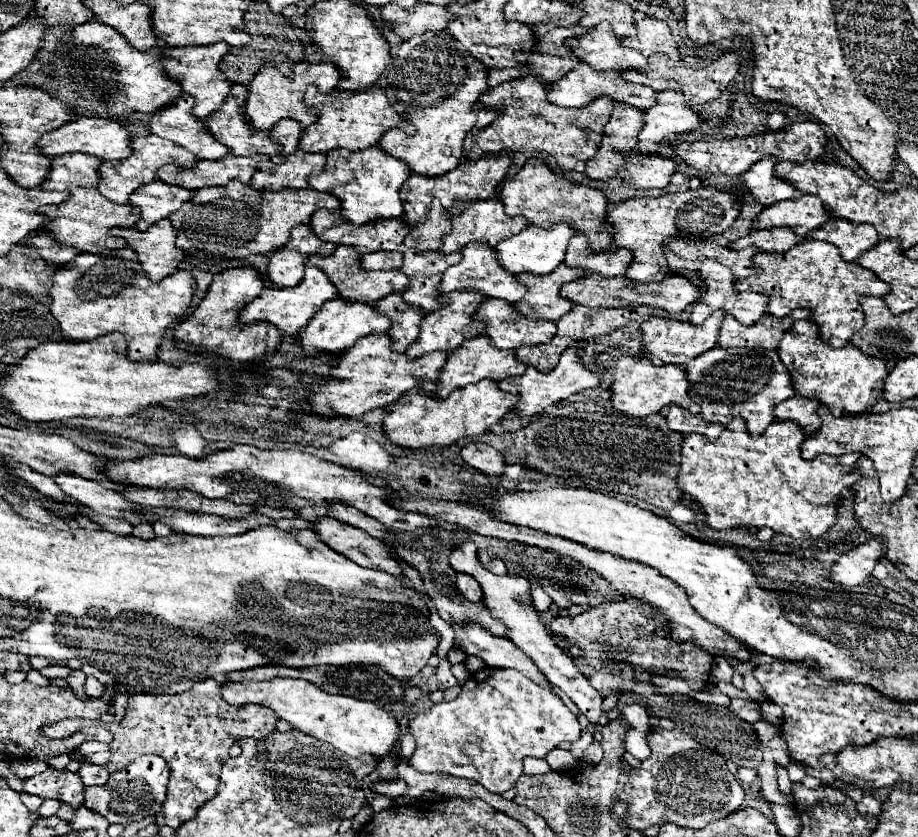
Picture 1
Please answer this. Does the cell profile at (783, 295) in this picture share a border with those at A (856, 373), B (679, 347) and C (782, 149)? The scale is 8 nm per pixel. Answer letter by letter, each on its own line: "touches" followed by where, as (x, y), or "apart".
A: touches (824, 341)
B: apart
C: apart

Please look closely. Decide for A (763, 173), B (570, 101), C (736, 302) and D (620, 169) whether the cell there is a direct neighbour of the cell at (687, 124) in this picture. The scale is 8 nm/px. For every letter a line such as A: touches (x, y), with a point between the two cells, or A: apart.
A: apart
B: touches (654, 103)
C: apart
D: touches (640, 127)

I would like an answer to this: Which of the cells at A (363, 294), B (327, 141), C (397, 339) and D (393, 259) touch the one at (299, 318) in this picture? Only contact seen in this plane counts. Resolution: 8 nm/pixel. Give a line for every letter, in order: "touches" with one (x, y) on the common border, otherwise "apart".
A: touches (325, 275)
B: apart
C: apart
D: apart

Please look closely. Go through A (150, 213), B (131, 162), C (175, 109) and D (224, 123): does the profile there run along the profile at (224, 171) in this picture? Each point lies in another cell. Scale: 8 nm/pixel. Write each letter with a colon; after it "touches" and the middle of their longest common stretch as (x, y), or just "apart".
A: touches (174, 185)
B: touches (175, 165)
C: touches (212, 160)
D: touches (240, 156)

